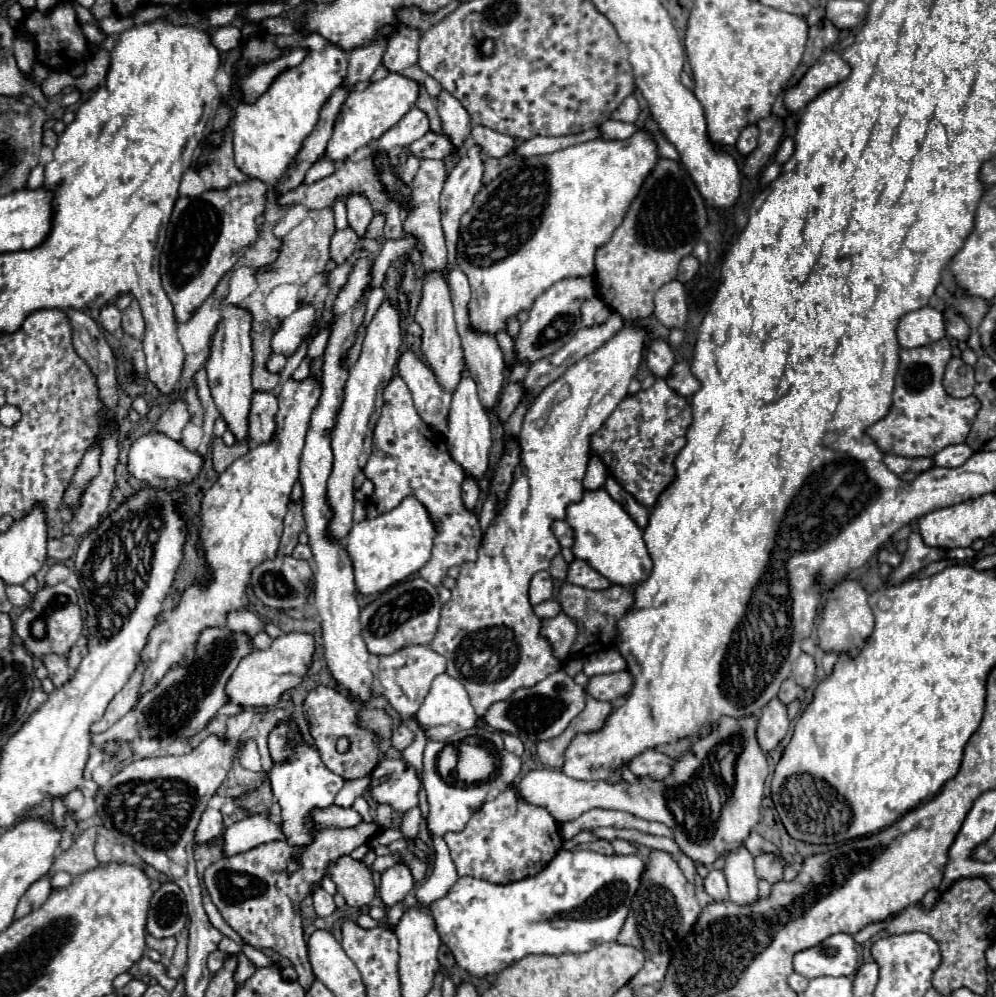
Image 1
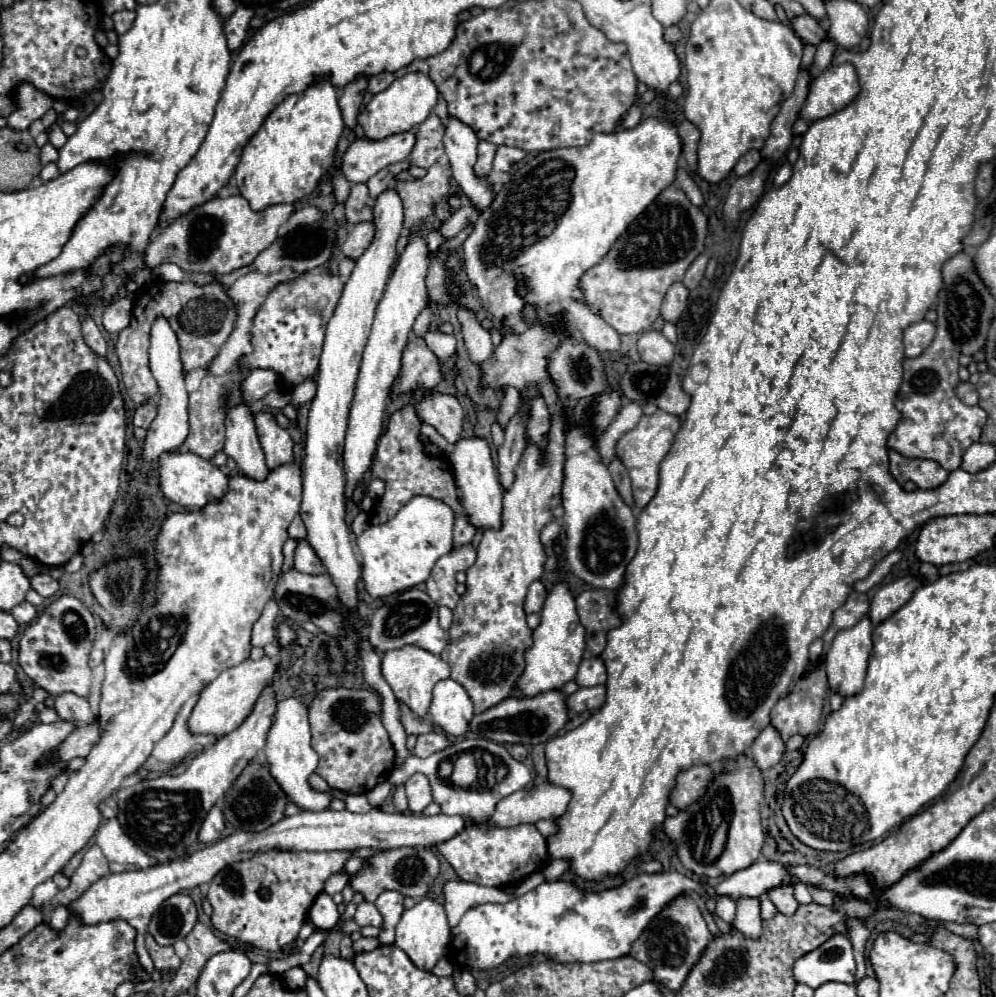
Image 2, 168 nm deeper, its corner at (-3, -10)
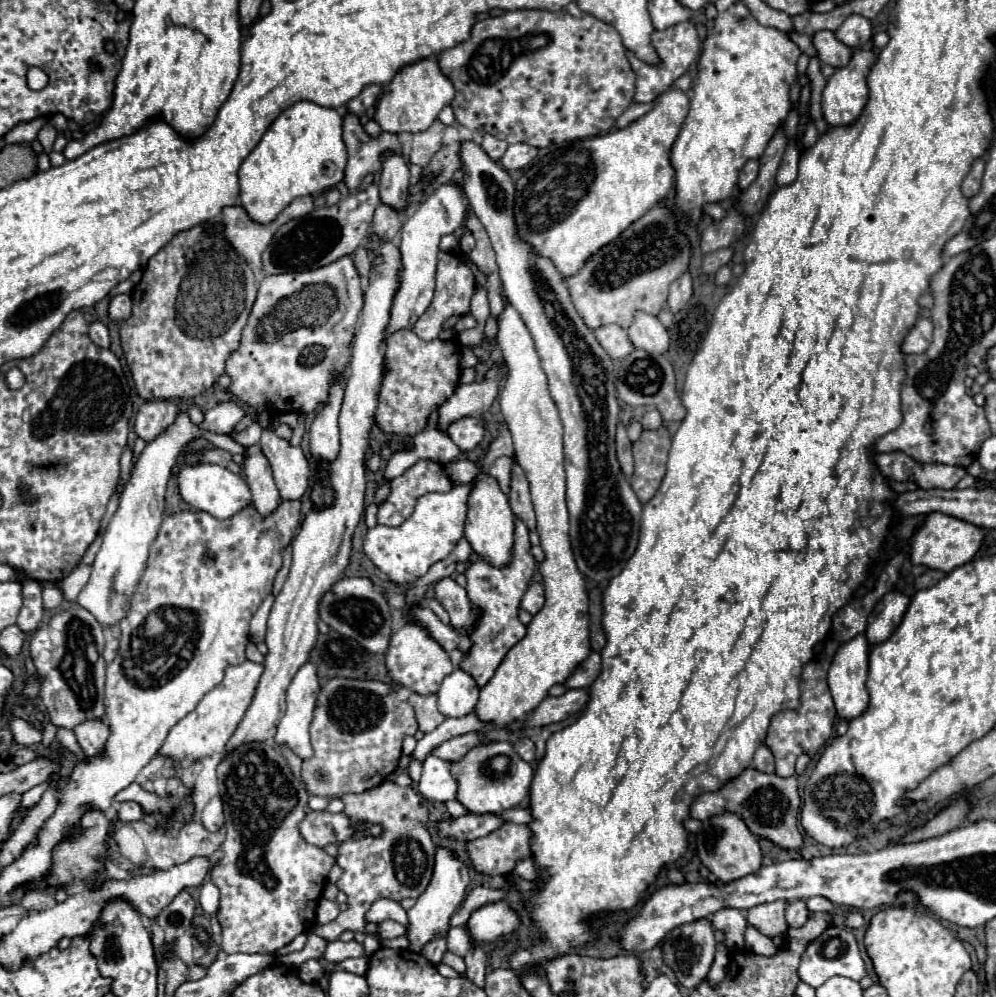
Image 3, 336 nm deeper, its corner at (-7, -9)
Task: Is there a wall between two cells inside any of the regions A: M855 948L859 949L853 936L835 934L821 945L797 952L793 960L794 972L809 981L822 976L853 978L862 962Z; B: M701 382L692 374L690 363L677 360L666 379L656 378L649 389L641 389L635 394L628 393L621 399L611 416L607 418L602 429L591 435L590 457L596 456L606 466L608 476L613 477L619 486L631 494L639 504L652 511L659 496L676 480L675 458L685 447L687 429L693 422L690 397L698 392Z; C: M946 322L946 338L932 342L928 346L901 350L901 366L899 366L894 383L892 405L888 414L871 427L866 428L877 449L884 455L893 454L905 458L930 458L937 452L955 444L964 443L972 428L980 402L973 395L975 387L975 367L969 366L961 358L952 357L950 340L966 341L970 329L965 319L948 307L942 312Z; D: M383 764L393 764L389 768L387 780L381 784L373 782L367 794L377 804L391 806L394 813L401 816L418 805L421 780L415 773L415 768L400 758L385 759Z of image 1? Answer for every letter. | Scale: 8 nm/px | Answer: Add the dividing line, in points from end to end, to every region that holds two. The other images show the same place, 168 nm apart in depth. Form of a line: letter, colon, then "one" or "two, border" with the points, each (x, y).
A: one
B: two, border (666, 379), (665, 381), (670, 387), (688, 400)
C: two, border (951, 356), (943, 370), (941, 380), (943, 387), (955, 397), (972, 395)
D: one

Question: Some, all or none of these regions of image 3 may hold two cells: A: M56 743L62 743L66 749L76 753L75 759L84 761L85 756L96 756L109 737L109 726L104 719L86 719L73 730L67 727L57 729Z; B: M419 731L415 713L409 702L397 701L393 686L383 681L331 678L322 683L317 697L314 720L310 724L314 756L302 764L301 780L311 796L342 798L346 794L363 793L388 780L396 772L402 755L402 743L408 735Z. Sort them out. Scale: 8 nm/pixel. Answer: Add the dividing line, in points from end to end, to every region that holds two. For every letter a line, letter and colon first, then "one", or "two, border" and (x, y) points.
A: two, border (73, 729), (75, 739), (85, 755)
B: one

